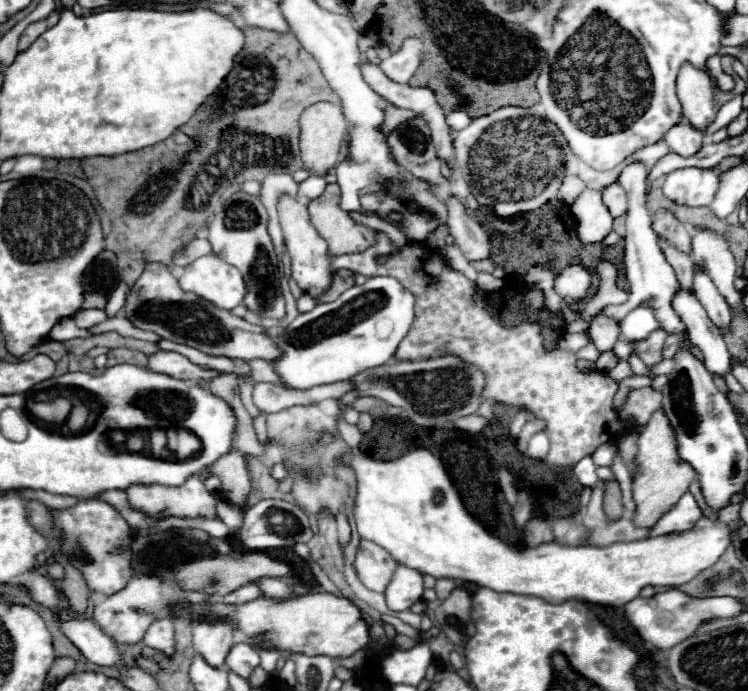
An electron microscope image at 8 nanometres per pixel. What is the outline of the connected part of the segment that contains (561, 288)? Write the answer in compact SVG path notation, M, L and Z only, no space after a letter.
M568 265L556 279L556 291L560 297L572 297L582 301L590 289L590 273L582 265Z

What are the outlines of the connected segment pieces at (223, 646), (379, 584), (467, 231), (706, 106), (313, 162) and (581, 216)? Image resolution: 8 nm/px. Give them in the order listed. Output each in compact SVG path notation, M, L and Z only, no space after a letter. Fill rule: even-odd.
M194 621L192 635L194 635L196 653L202 655L212 667L224 667L232 645L240 641L236 629L226 621L220 621L216 625L206 621Z
M360 541L356 559L354 559L354 569L358 579L372 591L382 593L392 579L392 573L396 571L396 561L392 555L382 549L380 545L372 541Z
M450 197L446 205L448 205L446 225L456 245L462 249L464 257L468 261L480 261L490 257L490 237L482 229L482 225L476 221L476 217L468 215L464 205L456 197Z
M684 63L676 79L676 93L680 97L684 117L696 129L704 131L716 117L714 109L716 85L712 75L704 69L696 69L694 65Z
M316 103L310 105L300 117L300 157L304 167L314 175L326 175L340 159L340 149L344 143L344 133L348 123L342 115L342 109L334 103Z
M584 191L574 201L572 215L578 221L578 239L582 243L600 243L612 231L612 215L598 191Z

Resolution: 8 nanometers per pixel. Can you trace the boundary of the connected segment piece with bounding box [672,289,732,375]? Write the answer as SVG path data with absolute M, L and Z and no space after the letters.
M678 289L676 297L672 299L672 307L676 309L676 315L684 321L686 331L690 335L690 341L698 345L704 353L704 365L710 373L724 375L726 371L732 371L732 357L730 351L718 333L718 327L712 325L706 309L700 305L700 301L694 297L688 289Z

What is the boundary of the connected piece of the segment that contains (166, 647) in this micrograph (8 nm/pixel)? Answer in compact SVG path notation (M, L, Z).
M170 617L154 619L150 629L144 635L144 643L164 655L174 655L176 641L174 641L174 621Z

